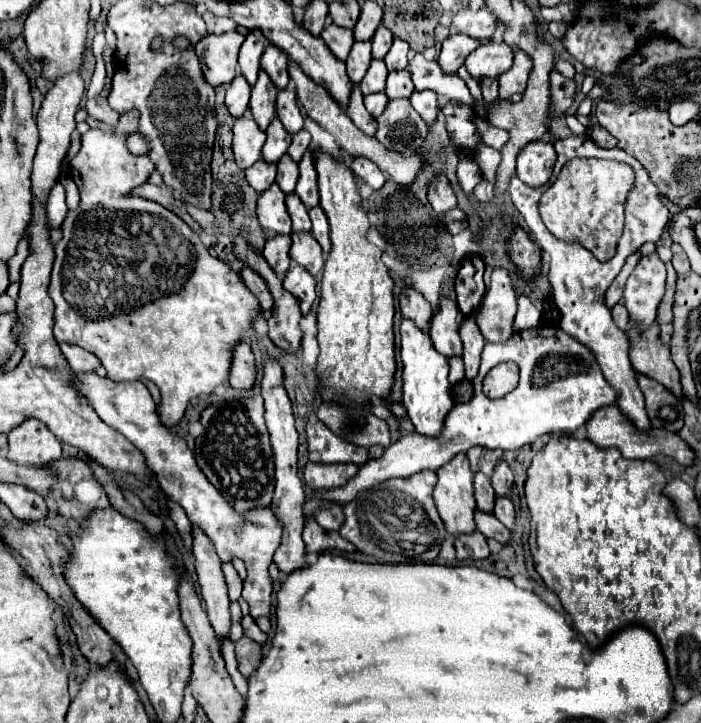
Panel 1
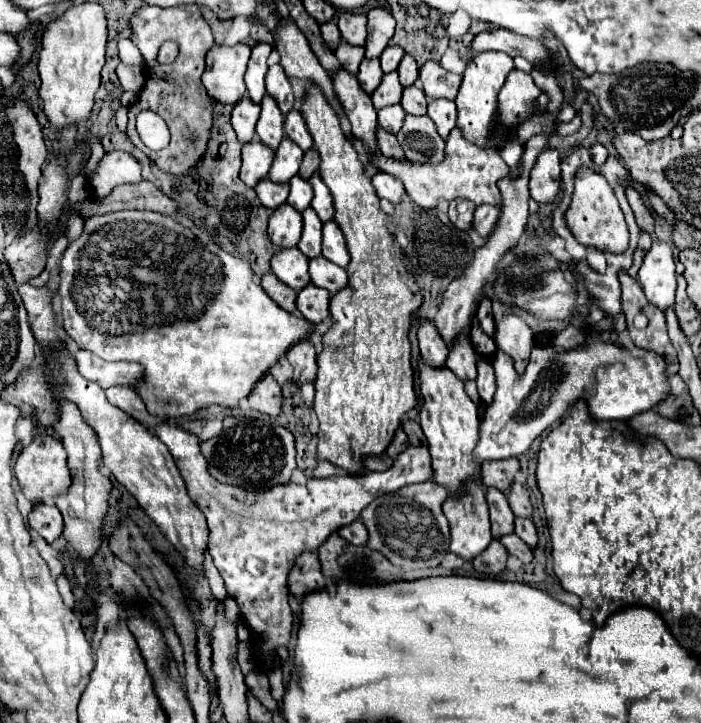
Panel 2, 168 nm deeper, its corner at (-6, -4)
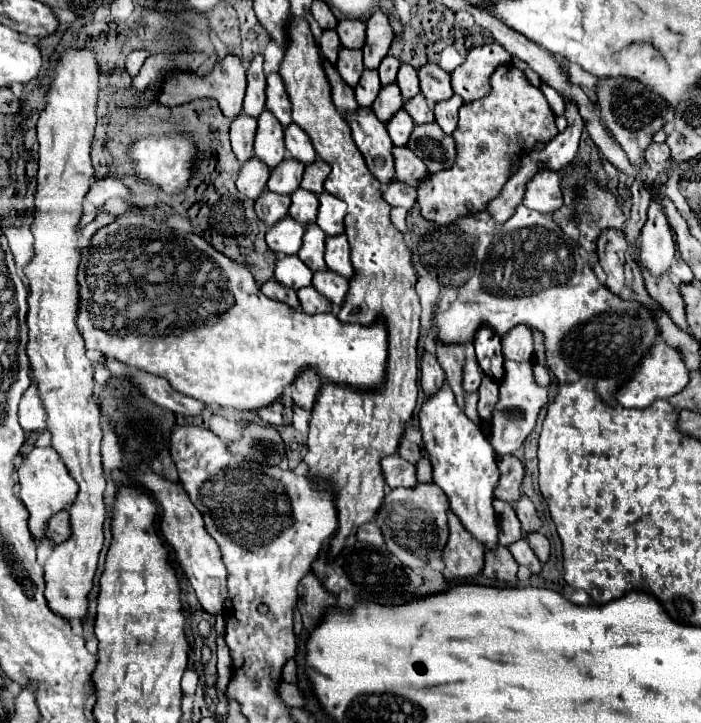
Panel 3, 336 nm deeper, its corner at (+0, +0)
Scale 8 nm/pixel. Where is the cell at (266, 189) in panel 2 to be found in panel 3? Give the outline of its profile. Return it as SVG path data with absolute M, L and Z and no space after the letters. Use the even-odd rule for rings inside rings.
M264 189L254 207L256 207L256 215L268 227L272 227L280 217L286 217L288 215L288 205L290 205L290 197L288 195L270 193L268 189Z

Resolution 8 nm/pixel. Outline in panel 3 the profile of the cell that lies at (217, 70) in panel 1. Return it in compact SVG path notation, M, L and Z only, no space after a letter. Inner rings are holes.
M228 53L224 59L216 61L214 67L206 75L200 75L200 77L190 75L190 73L176 73L174 75L174 107L188 103L188 101L202 99L202 97L210 97L210 99L218 101L222 113L228 119L234 119L242 111L244 91L246 91L246 73L244 73L244 65L236 53Z

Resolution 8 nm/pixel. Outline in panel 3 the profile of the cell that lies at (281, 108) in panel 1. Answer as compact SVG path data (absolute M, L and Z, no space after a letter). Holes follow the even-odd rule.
M290 123L284 129L284 141L286 141L288 155L292 159L298 159L304 165L308 165L310 161L318 159L316 153L314 153L314 147L310 145L310 137L306 137L306 133L296 123Z

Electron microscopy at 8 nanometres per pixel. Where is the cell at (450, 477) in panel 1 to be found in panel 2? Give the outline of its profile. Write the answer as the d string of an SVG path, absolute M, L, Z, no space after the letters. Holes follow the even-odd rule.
M472 481L464 497L448 497L442 509L450 523L450 551L464 561L472 561L492 541L484 487Z

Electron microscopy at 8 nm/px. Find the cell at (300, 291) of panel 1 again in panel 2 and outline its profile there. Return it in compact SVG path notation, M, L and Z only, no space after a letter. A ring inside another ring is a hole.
M306 285L306 289L302 289L298 293L298 311L314 323L320 323L322 319L326 319L330 315L328 305L330 305L330 293L326 289L318 289L316 285Z

